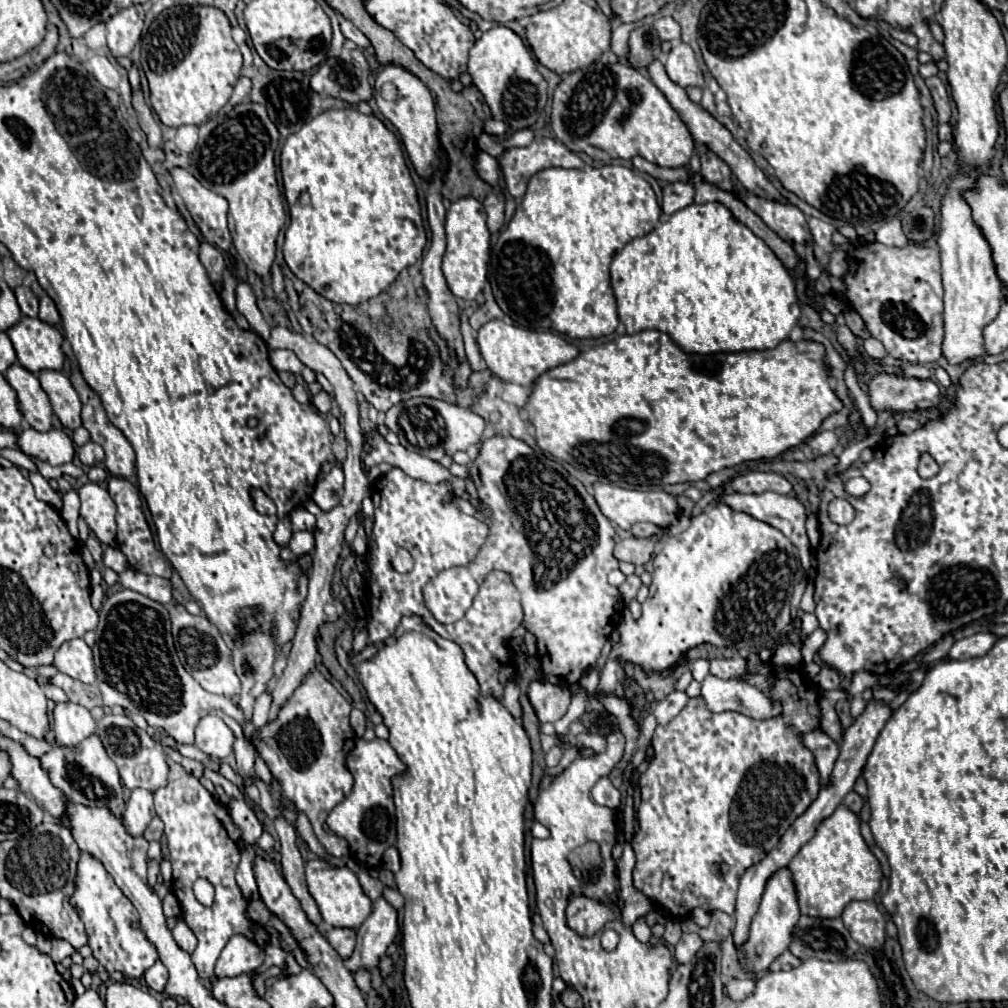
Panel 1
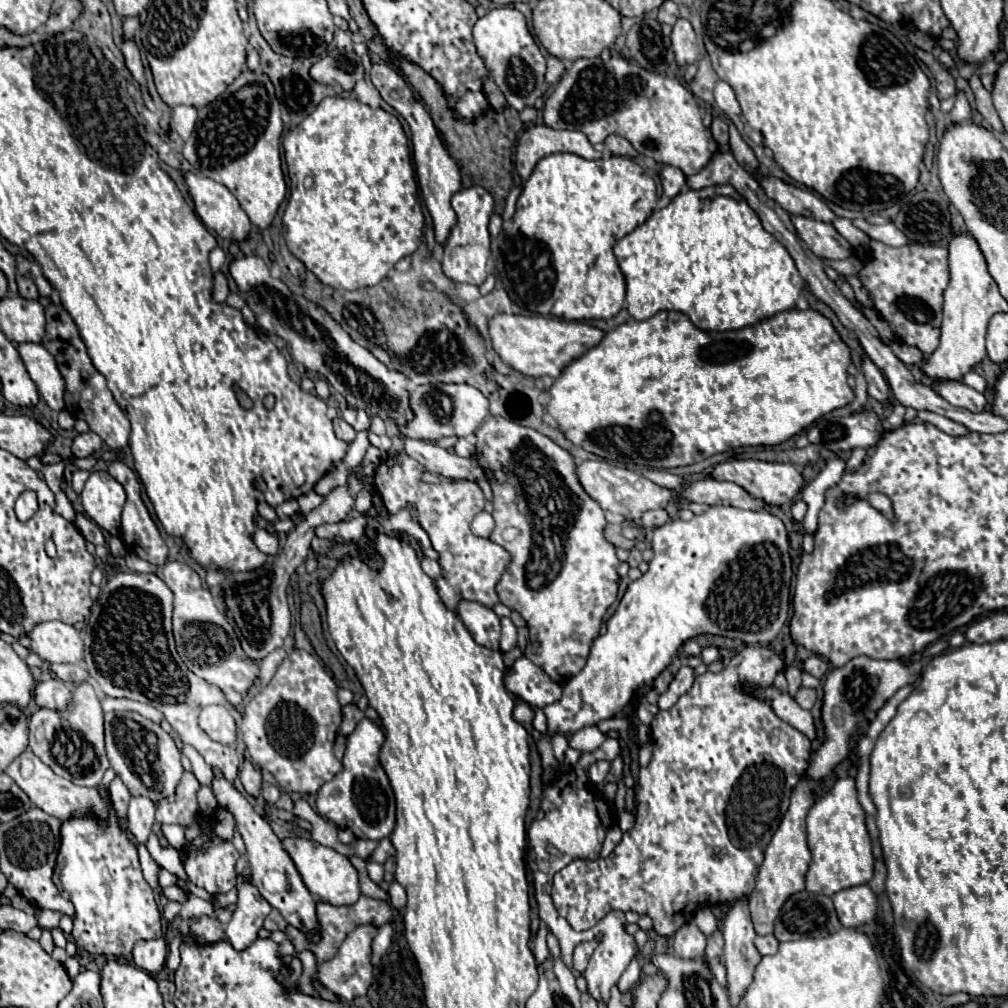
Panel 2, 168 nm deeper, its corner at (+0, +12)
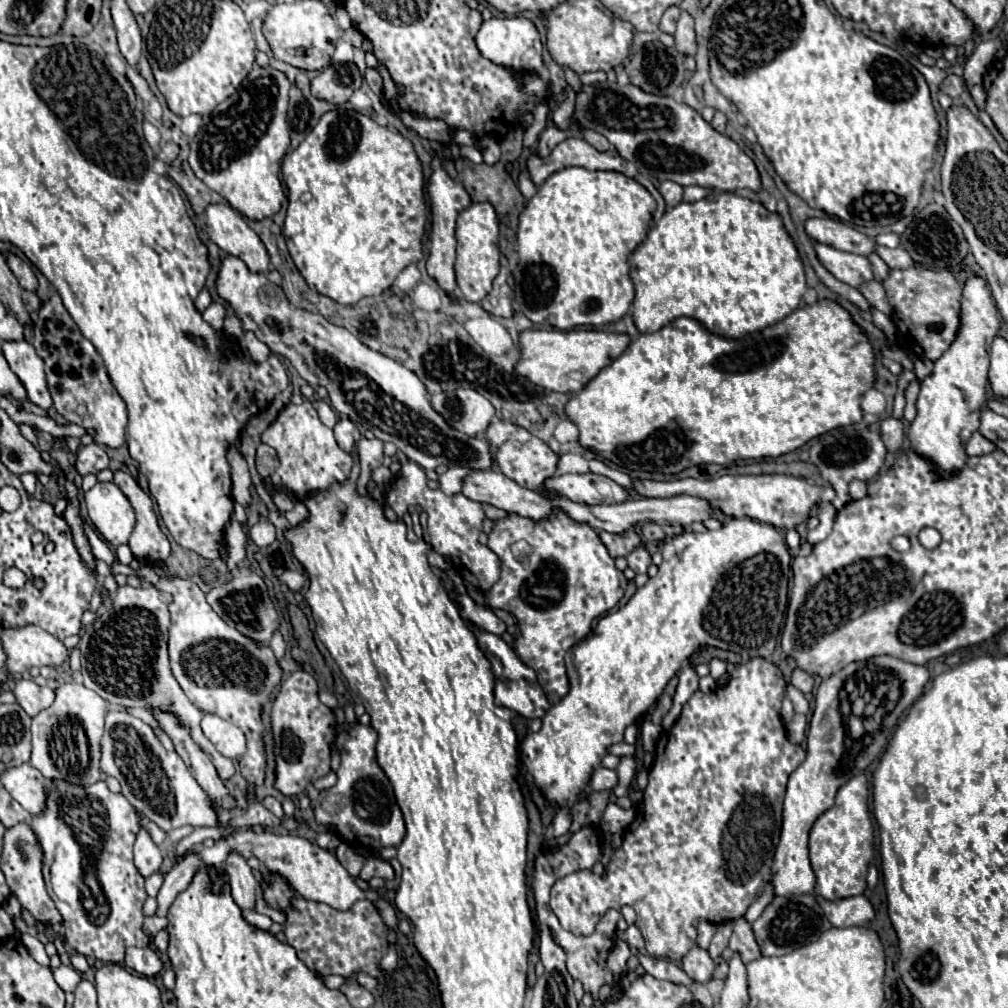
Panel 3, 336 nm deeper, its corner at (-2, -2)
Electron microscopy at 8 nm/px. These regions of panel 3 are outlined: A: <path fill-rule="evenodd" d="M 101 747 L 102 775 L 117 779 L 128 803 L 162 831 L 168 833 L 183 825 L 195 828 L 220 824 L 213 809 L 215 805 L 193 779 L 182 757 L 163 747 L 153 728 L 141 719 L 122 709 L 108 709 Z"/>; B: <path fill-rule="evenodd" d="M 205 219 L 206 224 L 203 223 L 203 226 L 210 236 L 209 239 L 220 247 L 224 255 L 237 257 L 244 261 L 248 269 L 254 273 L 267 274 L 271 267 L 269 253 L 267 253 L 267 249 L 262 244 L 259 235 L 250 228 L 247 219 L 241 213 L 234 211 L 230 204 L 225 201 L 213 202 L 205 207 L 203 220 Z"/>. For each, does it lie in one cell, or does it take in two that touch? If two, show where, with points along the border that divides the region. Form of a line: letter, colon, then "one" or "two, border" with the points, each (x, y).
A: one
B: one

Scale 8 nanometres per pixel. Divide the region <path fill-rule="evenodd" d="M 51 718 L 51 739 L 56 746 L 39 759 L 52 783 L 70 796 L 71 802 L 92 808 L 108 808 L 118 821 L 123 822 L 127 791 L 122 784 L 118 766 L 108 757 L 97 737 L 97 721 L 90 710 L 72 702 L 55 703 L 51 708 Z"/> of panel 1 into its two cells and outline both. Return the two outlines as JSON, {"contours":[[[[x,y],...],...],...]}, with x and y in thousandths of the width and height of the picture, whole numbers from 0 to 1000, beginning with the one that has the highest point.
{"contours":[[[[55,697],[51,712],[51,733],[57,740],[73,743],[96,725],[96,715],[89,704],[75,697]]],[[[96,728],[83,733],[73,743],[56,739],[39,753],[42,762],[49,767],[52,777],[69,790],[70,796],[91,802],[107,802],[117,814],[122,815],[123,804],[126,801],[126,785],[121,778],[117,760],[107,751]]]]}

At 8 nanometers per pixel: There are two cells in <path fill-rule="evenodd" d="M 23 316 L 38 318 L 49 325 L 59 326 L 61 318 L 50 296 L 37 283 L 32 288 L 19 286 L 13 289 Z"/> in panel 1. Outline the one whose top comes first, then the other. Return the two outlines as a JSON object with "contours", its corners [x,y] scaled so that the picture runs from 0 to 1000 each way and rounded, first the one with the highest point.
{"contours":[[[[37,281],[33,282],[32,288],[39,297],[38,316],[44,318],[44,320],[48,320],[49,322],[59,323],[61,321],[61,315],[54,299],[50,297],[50,294],[47,293],[47,291],[42,288]]],[[[19,284],[13,287],[20,309],[23,313],[30,315],[38,315],[39,313],[39,297],[34,292],[32,286]]]]}

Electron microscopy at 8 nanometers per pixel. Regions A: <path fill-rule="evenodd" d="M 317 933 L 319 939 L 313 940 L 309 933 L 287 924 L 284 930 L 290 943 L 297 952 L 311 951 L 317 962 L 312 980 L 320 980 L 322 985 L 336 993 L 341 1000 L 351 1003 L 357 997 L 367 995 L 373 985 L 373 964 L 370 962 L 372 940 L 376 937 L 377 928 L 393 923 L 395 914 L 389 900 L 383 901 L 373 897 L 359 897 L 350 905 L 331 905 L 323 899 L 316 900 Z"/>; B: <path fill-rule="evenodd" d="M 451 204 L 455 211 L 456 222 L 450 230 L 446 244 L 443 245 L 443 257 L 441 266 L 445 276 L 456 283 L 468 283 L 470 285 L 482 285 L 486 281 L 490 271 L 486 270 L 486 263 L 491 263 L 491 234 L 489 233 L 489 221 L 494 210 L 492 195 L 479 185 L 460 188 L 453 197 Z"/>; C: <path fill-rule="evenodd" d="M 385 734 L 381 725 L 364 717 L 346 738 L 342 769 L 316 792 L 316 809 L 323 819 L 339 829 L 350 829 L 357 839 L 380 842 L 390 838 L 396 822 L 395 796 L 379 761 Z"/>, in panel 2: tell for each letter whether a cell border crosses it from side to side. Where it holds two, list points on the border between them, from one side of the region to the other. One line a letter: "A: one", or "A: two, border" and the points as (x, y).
A: two, border (377, 927), (372, 924), (361, 924), (343, 940), (333, 957), (317, 964)
B: one
C: one

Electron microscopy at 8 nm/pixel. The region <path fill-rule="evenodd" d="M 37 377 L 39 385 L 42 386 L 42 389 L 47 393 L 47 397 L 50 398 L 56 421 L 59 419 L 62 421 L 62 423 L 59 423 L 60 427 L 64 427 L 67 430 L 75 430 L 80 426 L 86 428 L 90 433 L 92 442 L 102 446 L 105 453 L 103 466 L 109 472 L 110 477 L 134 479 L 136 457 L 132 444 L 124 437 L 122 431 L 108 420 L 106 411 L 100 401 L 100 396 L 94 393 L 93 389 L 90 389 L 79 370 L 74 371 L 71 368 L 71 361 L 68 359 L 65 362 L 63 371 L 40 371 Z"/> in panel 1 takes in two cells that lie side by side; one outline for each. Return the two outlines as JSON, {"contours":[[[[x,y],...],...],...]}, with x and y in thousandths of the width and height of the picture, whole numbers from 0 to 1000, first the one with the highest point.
{"contours":[[[[68,356],[64,359],[64,364],[62,369],[68,373],[73,386],[75,386],[75,389],[79,394],[79,399],[81,399],[80,423],[87,427],[92,439],[97,439],[97,441],[101,442],[101,445],[104,449],[102,462],[108,468],[109,473],[133,475],[135,465],[133,444],[131,443],[131,440],[127,438],[127,436],[123,434],[121,428],[116,426],[115,423],[107,417],[105,408],[101,402],[101,399],[99,398],[99,393],[97,393],[96,390],[93,390],[92,386],[89,386],[83,374],[81,374],[81,372],[78,370],[78,367],[73,368],[70,365],[70,358]]],[[[45,367],[37,372],[39,382],[50,395],[56,418],[60,416],[60,424],[74,427],[80,423],[81,399],[71,382],[68,373],[62,368]]]]}

